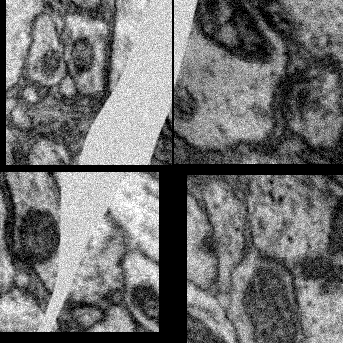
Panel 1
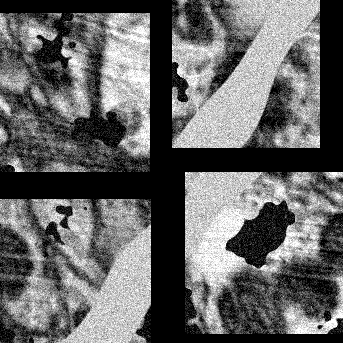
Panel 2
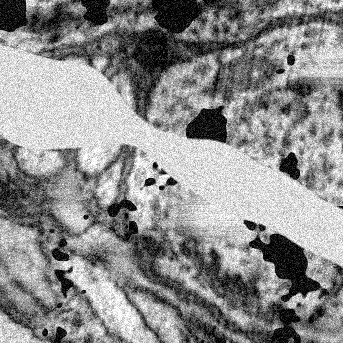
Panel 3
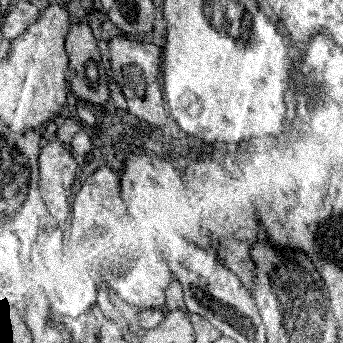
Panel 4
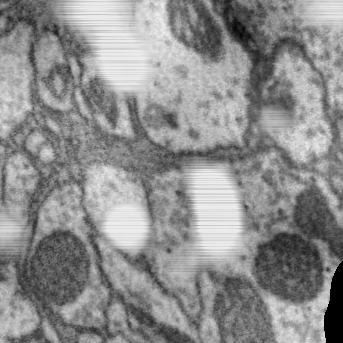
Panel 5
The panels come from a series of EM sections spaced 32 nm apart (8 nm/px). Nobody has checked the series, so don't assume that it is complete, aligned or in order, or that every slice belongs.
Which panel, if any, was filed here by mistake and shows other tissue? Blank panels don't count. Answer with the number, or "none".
3

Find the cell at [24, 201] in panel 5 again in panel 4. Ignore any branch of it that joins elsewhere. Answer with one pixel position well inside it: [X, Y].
[57, 166]

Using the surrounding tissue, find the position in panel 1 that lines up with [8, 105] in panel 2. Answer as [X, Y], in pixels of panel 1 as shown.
[36, 95]

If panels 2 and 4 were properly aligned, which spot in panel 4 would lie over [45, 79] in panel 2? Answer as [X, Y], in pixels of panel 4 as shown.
[127, 87]

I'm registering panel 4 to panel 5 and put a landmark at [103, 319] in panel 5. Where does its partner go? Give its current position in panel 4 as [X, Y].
[160, 298]

